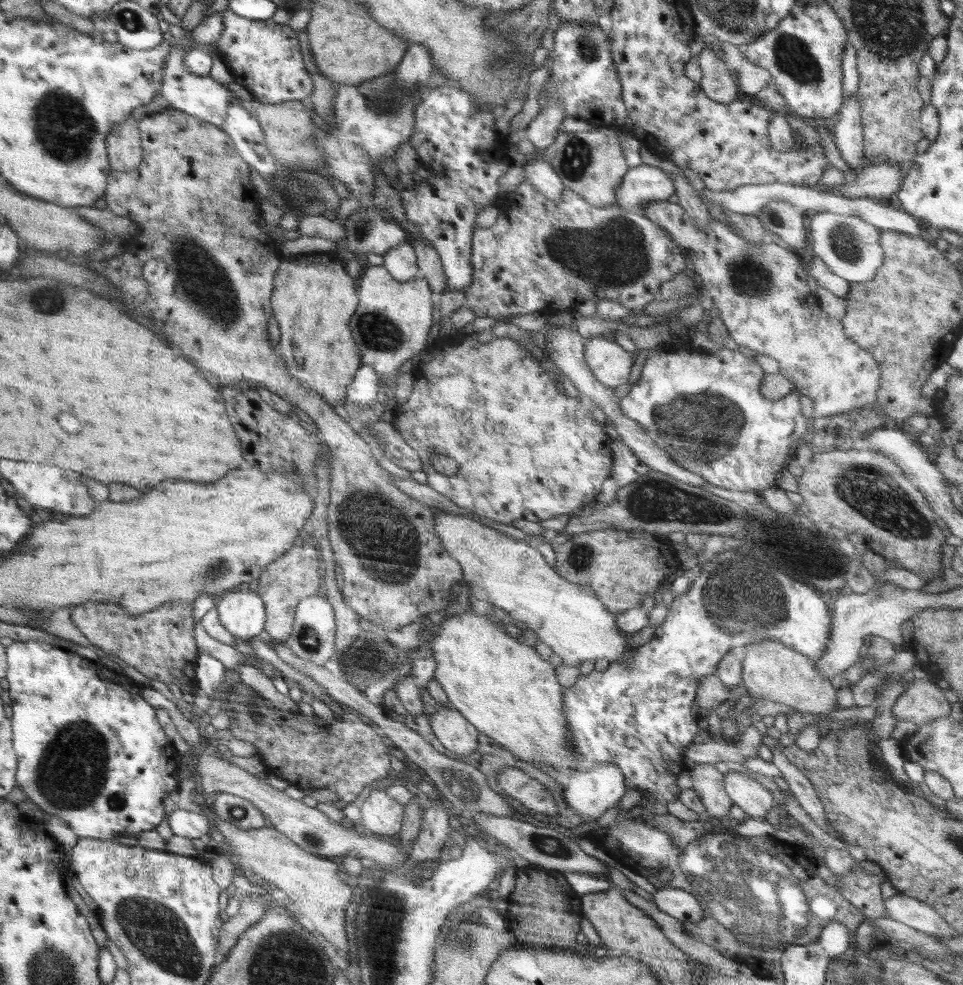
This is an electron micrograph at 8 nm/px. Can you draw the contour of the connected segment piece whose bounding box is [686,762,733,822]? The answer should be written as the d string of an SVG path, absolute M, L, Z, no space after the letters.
M700 762L694 769L687 766L686 771L692 777L692 790L698 794L705 808L706 816L701 816L701 819L713 822L729 814L733 802L724 791L724 774L716 770L714 764Z

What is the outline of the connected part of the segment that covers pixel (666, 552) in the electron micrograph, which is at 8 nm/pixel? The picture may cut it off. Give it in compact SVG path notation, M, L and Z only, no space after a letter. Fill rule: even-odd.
M608 528L572 535L568 542L554 547L555 571L564 581L592 589L614 614L634 609L667 582L681 567L677 552L665 538L643 531Z

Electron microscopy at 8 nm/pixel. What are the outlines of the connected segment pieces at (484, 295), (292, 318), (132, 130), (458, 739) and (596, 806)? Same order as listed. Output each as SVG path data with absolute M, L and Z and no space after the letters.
M520 183L515 190L514 196L510 196L508 210L498 216L498 220L489 228L475 227L472 237L471 263L473 268L472 282L465 291L465 306L473 310L476 316L490 316L494 319L504 320L521 314L530 314L530 312L539 311L541 308L552 306L562 311L572 313L574 309L586 301L598 303L603 299L610 299L618 302L632 311L642 309L649 302L656 299L659 287L664 281L670 280L680 271L685 271L686 260L685 251L678 248L677 244L671 239L671 236L660 225L646 218L641 210L623 209L617 203L598 208L589 202L586 202L579 194L571 190L564 189L561 197L555 201L546 198L541 192L538 192L530 183Z
M302 253L302 256L293 259L282 258L280 269L275 274L272 293L272 307L281 332L277 349L283 355L291 375L305 387L323 395L331 406L348 404L345 390L354 380L357 368L362 365L360 351L349 329L350 319L358 304L354 278L348 275L345 262L334 253Z
M134 115L112 127L107 138L108 154L112 170L132 173L142 161L140 130L136 128Z
M441 706L431 716L431 727L440 744L454 754L462 754L470 760L478 748L480 730L451 706Z
M607 762L585 772L571 773L563 800L580 816L602 816L626 793L626 781L617 764Z

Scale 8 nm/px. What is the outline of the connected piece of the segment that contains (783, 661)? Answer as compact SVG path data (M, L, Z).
M764 640L760 644L748 644L745 647L746 652L741 661L742 681L747 692L755 700L760 698L773 700L791 706L794 712L808 712L818 716L837 710L835 709L837 685L819 673L813 659L772 640Z

